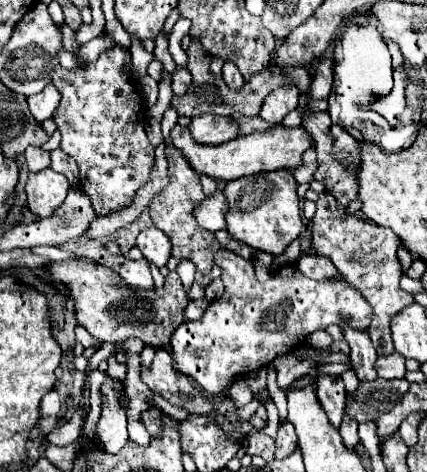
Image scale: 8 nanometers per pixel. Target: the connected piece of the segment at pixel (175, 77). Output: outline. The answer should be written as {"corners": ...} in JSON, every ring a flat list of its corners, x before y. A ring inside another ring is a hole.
{"corners":[[176,68,172,74,172,92,174,94,186,94,190,84,192,84,190,72,186,68]]}

